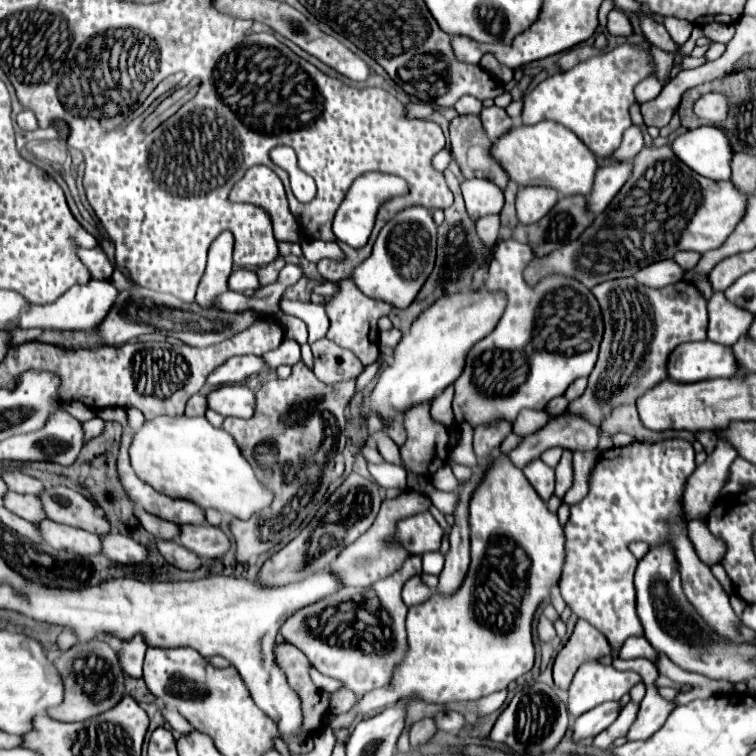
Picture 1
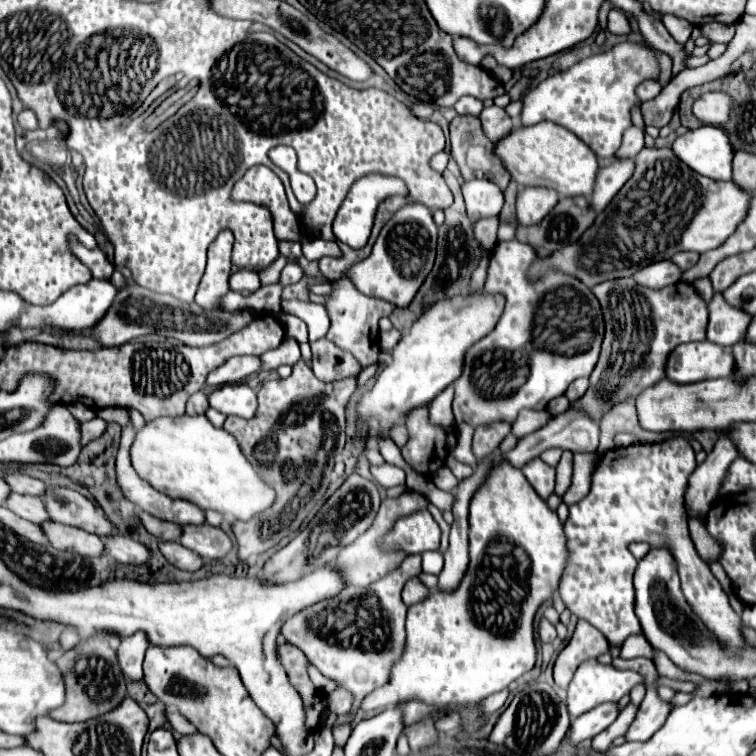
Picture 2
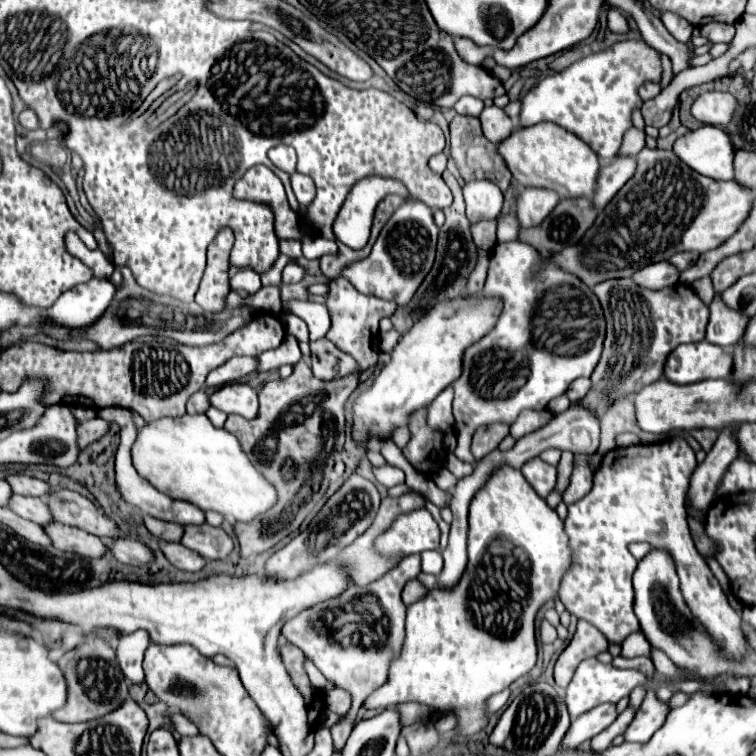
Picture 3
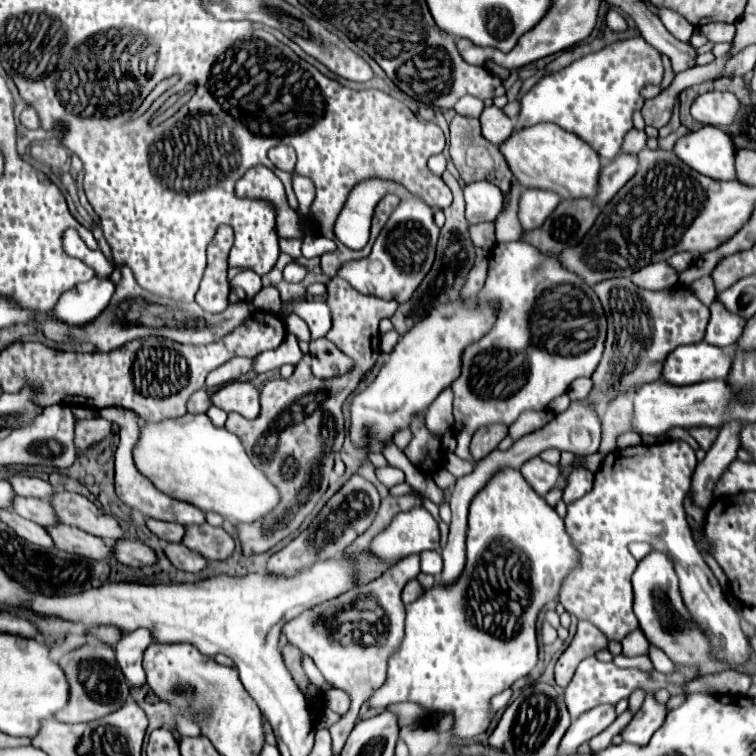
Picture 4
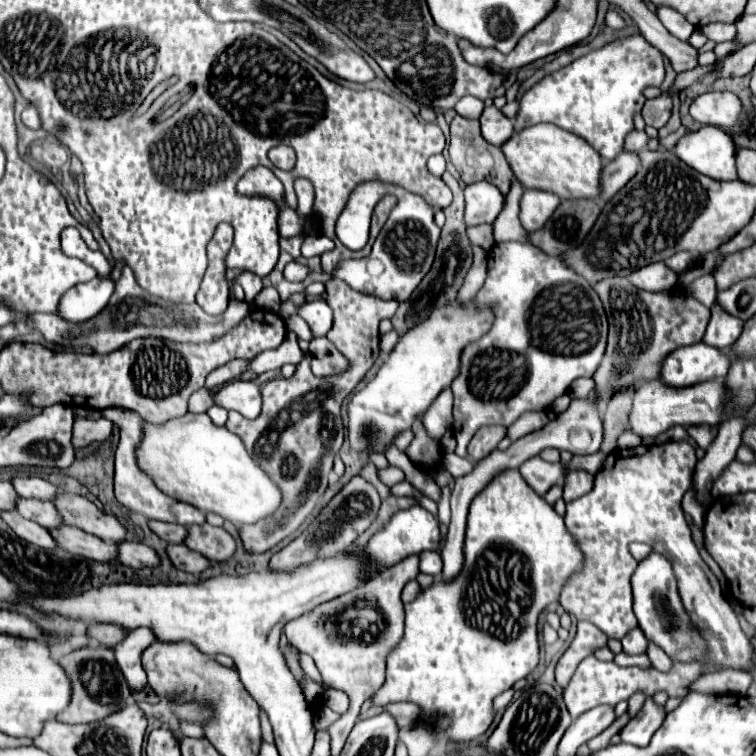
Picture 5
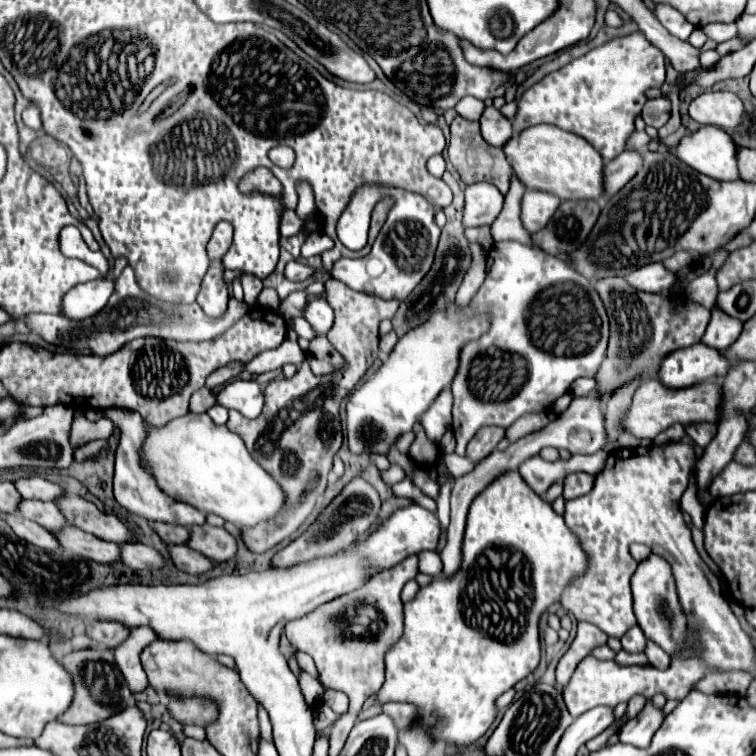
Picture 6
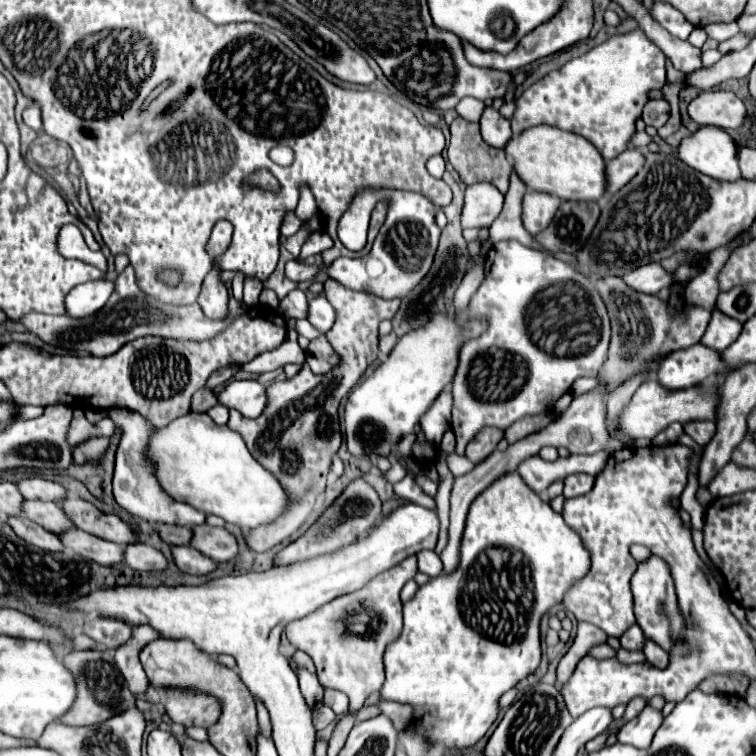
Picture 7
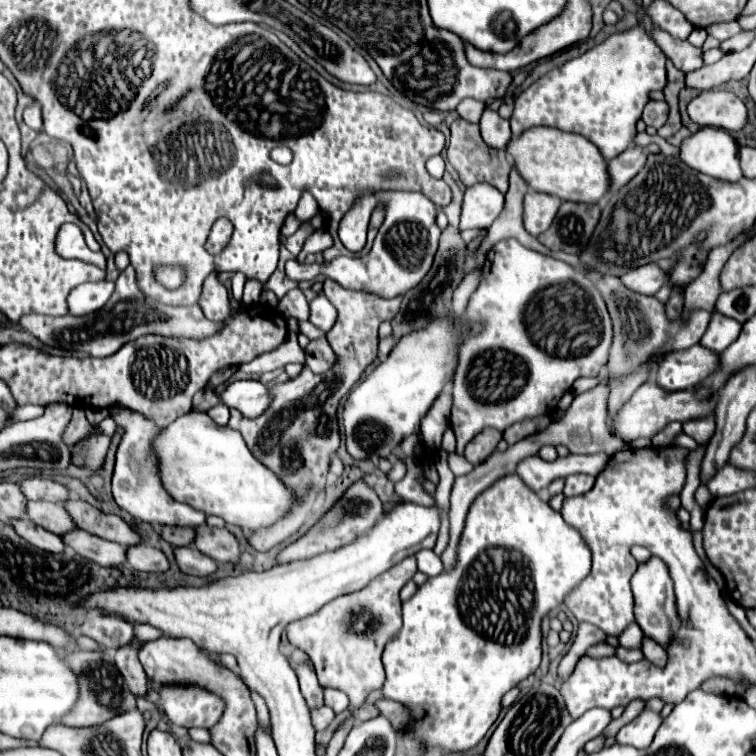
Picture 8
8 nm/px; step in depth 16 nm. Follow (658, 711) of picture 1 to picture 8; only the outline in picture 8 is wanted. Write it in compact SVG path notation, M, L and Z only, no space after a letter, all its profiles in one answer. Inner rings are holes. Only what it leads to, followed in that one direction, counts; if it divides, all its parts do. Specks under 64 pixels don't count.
M644 710L636 720L626 724L624 728L620 728L620 732L616 734L616 742L628 744L634 748L648 748L660 724L662 724L660 714Z

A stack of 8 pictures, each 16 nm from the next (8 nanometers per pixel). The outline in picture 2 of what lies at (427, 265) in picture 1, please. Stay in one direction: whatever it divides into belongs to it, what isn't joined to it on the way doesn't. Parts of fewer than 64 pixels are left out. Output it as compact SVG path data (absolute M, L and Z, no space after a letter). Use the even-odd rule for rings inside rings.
M420 202L404 204L382 228L372 254L354 264L346 278L366 296L384 298L394 302L396 306L404 306L416 294L416 288L424 282L428 272L432 270L434 256L436 256L436 238L438 226L432 220L432 210Z

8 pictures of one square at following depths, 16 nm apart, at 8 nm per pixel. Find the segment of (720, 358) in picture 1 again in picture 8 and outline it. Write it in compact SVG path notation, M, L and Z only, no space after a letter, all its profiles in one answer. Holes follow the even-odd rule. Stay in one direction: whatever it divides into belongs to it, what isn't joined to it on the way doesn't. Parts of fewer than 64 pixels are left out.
M698 344L688 350L672 350L658 362L654 380L668 392L692 390L696 382L712 374L712 364L716 364L716 354Z

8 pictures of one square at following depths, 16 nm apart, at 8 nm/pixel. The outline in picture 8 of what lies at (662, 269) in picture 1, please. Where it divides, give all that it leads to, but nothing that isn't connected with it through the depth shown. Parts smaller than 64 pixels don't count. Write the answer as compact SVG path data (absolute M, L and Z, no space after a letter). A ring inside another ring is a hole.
M646 264L622 274L620 280L628 290L634 290L636 294L652 296L656 288L664 286L664 270L660 270L656 264Z

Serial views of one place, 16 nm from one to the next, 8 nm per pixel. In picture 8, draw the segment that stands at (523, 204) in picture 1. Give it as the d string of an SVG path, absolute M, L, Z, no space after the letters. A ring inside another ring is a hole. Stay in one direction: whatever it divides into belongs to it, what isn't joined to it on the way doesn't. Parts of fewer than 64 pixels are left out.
M530 190L524 198L524 228L532 236L546 232L560 208L562 200L556 196L544 196L542 192Z

